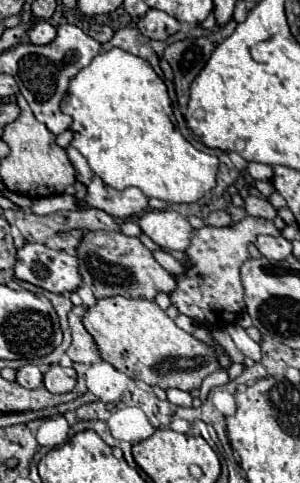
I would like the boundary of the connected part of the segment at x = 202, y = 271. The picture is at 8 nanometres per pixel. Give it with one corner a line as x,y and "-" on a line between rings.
244,217
242,221
228,227
202,227
194,231
190,247
184,251
186,261
184,273
176,275
178,287
168,295
172,305
188,315
192,321
200,325
208,325
208,329
216,329
222,325
230,325
244,311
244,287
240,283
240,267
248,261
248,245
256,241
258,235
280,235
272,221
258,217

